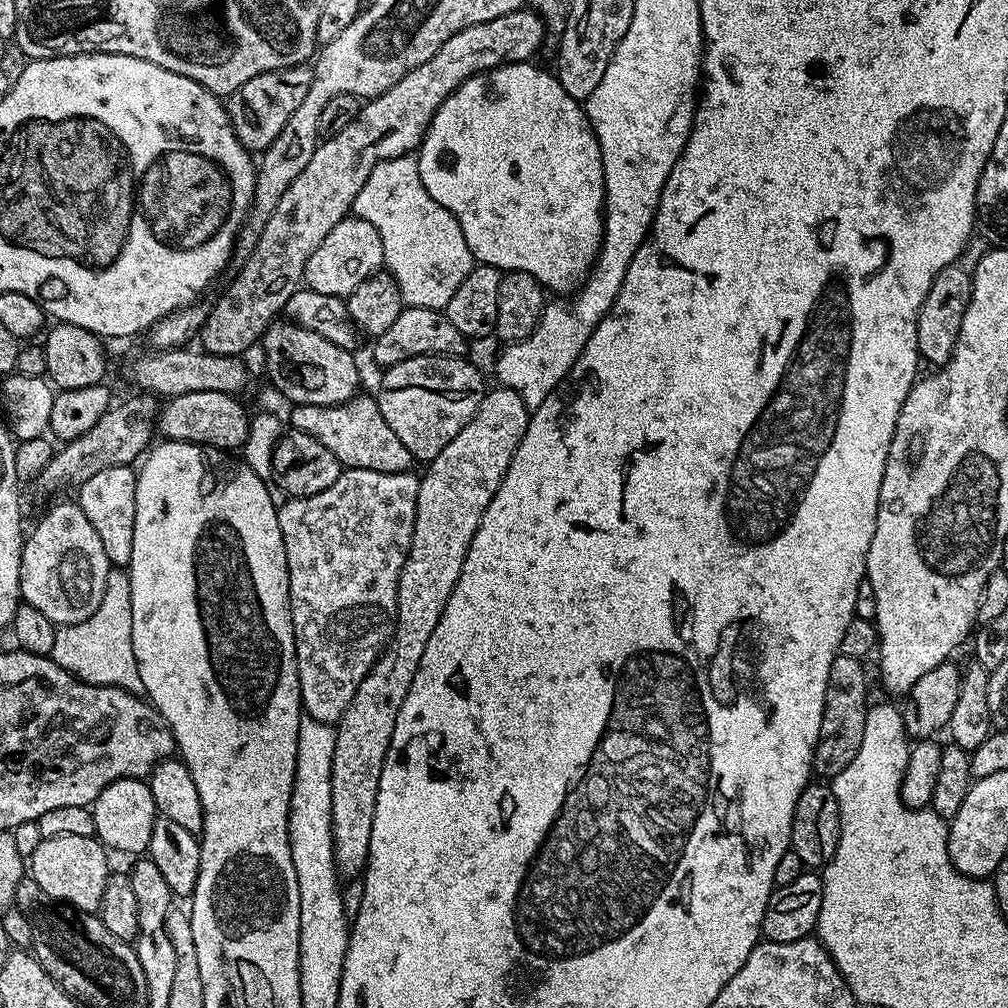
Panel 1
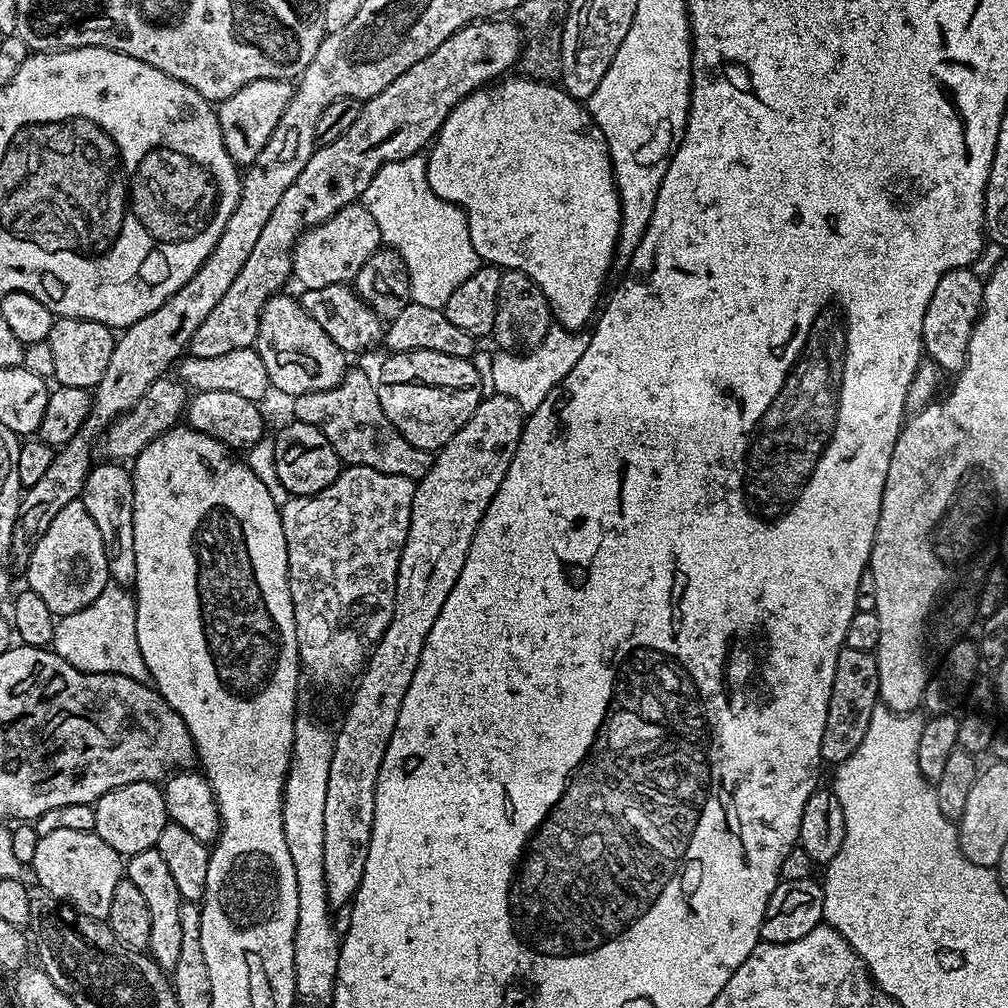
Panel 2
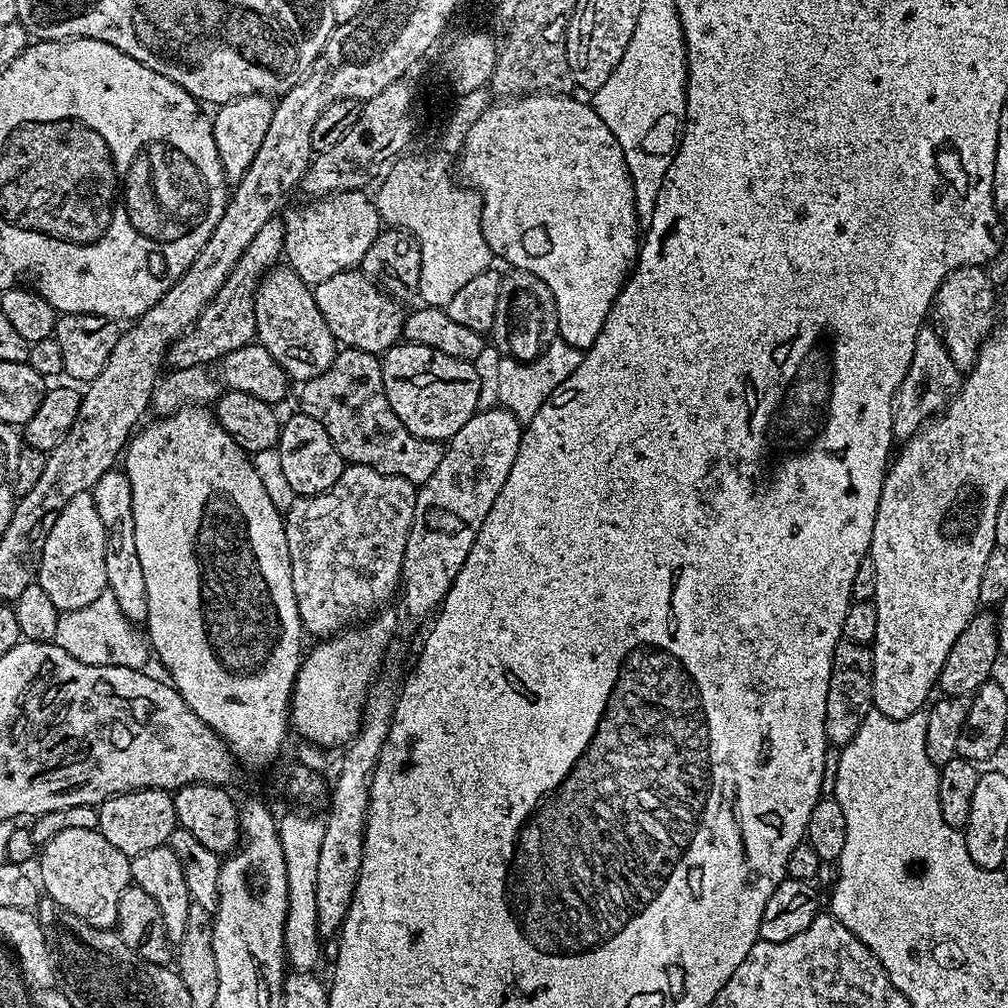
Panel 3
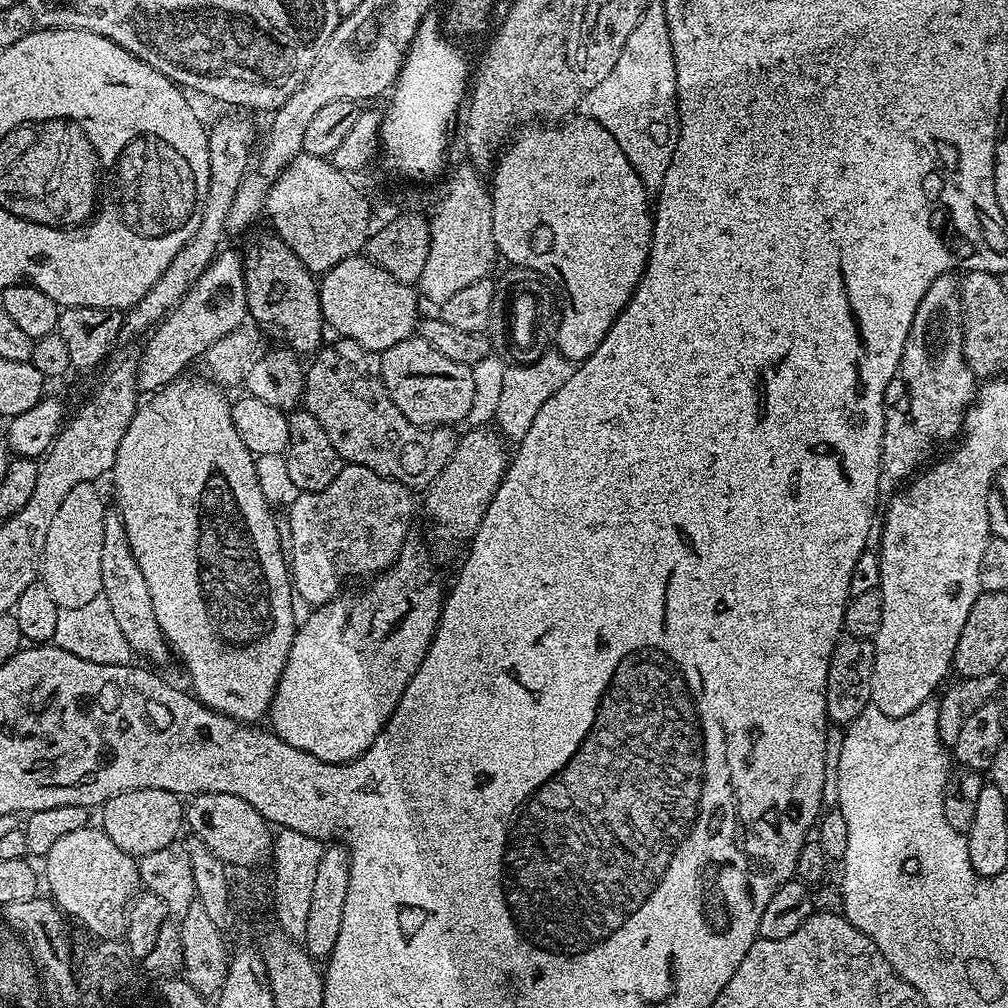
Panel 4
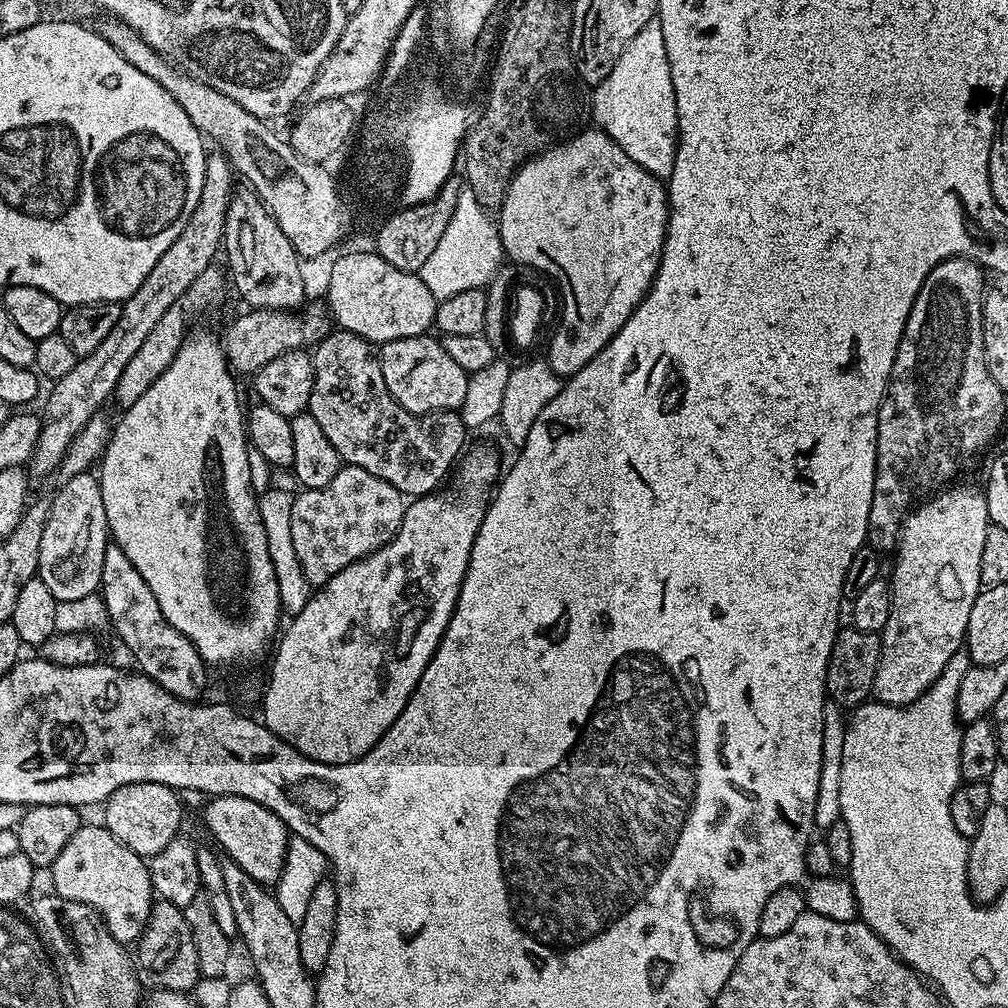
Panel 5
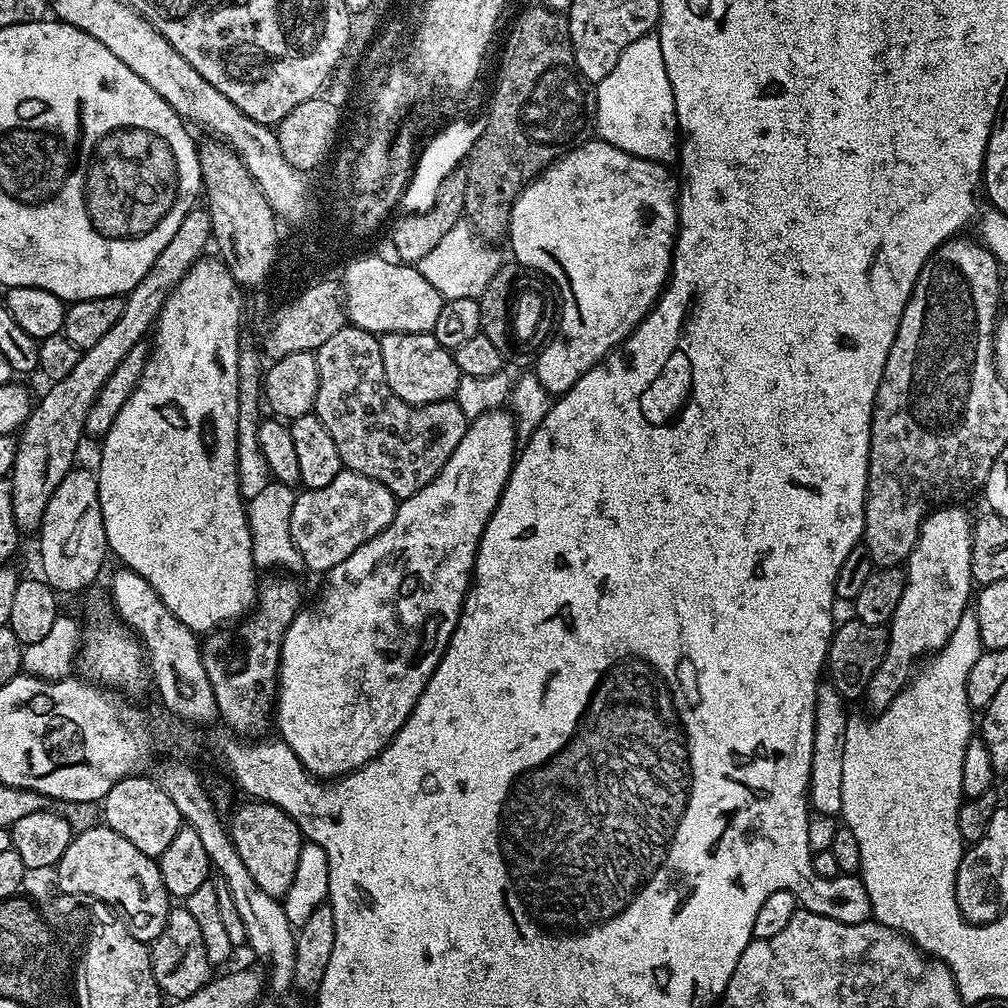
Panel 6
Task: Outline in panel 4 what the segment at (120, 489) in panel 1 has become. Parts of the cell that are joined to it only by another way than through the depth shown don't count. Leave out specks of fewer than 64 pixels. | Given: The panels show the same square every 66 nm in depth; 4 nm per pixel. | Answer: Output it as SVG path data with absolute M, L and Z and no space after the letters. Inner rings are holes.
M108 514L104 518L100 590L106 602L110 602L110 610L113 611L126 642L130 642L137 657L145 656L146 659L153 660L148 662L156 665L170 656L168 639L162 634L162 626L158 626L158 617L154 614L154 602L150 602L150 586L146 586L146 578L138 567L138 558L134 558L134 550L130 550L124 521L116 514Z

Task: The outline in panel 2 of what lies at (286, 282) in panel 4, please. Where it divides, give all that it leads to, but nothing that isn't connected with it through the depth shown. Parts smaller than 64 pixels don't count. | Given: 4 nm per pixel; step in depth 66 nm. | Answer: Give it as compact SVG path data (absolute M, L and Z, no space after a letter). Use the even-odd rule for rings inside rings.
M277 294L266 302L260 315L260 325L254 345L266 365L268 383L273 389L285 392L288 398L330 390L345 374L346 353L337 346L334 338L310 318L295 295Z

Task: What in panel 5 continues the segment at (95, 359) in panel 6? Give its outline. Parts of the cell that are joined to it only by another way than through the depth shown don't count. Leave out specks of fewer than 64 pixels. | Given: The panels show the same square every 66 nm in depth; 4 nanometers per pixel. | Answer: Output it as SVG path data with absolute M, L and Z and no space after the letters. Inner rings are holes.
M212 150L206 156L206 170L204 171L204 185L202 194L198 198L198 206L194 206L194 214L190 214L190 222L186 222L186 230L174 238L174 242L166 249L166 254L154 262L154 270L146 274L146 282L130 294L130 298L120 304L118 323L110 334L102 341L97 349L86 356L77 359L74 370L66 374L66 378L55 381L51 385L52 393L44 404L38 442L34 446L32 456L29 457L26 468L33 477L48 476L60 467L66 450L70 450L70 442L90 422L90 418L101 411L104 403L109 403L115 393L118 378L122 378L122 370L126 370L126 362L142 350L142 342L146 342L150 330L162 322L166 310L190 290L194 278L202 274L202 270L213 267L212 260L222 248L224 239L224 214L228 203L232 200L232 176L234 169L223 151Z

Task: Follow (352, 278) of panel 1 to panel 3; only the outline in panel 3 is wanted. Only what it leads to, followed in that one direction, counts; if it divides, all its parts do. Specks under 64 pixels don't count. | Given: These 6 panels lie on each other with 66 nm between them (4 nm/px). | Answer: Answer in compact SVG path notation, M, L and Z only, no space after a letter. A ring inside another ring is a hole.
M349 190L313 199L305 208L292 208L283 213L283 259L310 286L355 269L370 250L370 242L382 231L380 211L367 191Z

